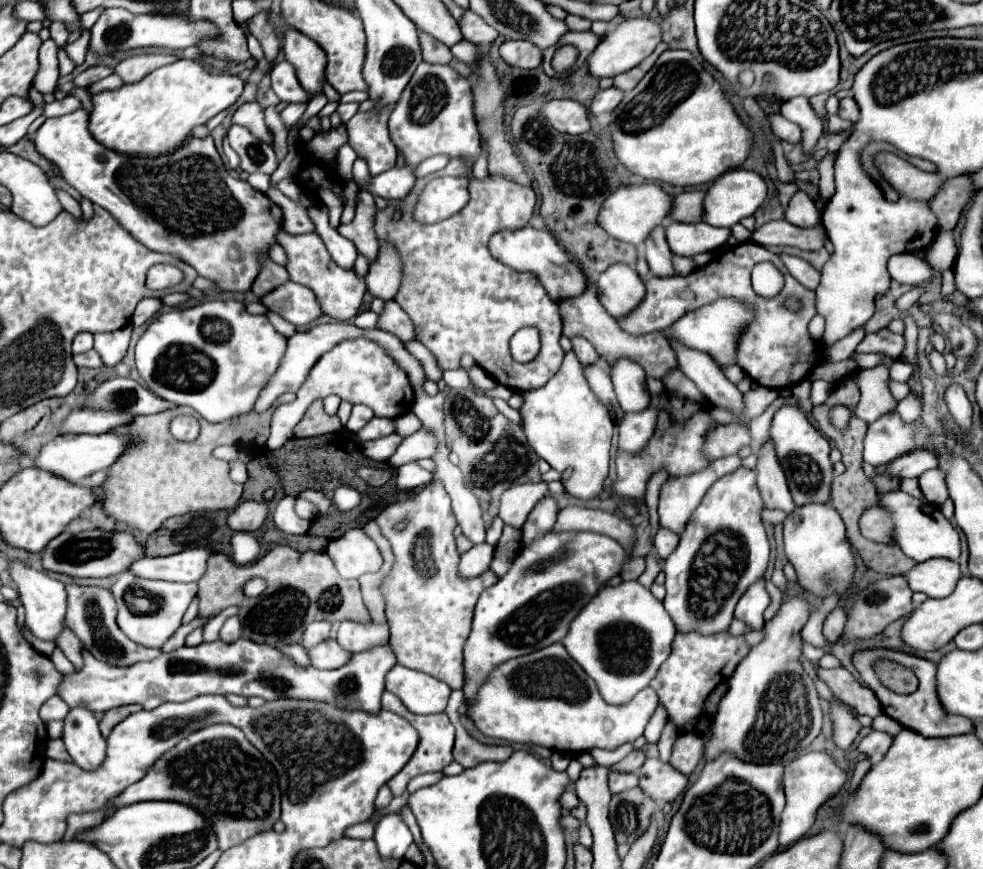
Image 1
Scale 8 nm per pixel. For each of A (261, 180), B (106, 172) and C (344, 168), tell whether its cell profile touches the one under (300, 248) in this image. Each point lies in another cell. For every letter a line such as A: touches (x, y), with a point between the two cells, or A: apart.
A: apart
B: touches (276, 235)
C: apart

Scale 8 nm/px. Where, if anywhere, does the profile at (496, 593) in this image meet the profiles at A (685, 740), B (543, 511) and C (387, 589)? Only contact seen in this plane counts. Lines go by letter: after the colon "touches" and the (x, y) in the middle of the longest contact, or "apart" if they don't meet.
A: apart
B: touches (536, 537)
C: touches (470, 631)

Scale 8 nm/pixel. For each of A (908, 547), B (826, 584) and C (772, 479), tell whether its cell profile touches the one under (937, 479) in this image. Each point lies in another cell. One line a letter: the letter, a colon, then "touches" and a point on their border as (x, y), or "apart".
A: touches (932, 503)
B: apart
C: apart

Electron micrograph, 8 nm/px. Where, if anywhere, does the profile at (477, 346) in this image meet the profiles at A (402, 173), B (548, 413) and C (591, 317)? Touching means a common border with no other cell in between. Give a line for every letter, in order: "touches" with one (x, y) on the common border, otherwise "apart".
A: touches (399, 199)
B: touches (548, 379)
C: touches (561, 317)

